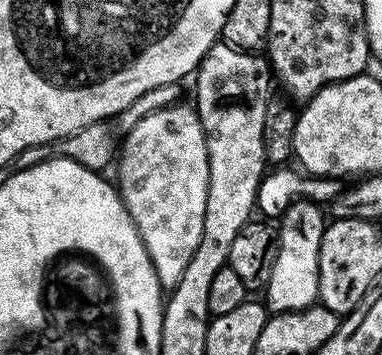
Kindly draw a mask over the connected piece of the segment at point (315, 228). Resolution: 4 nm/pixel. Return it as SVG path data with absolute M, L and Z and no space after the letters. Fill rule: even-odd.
M303 198L291 201L279 217L276 257L262 289L262 300L269 313L301 312L303 308L311 308L317 303L318 250L325 225L325 221L320 220L320 212L322 216L319 203Z

